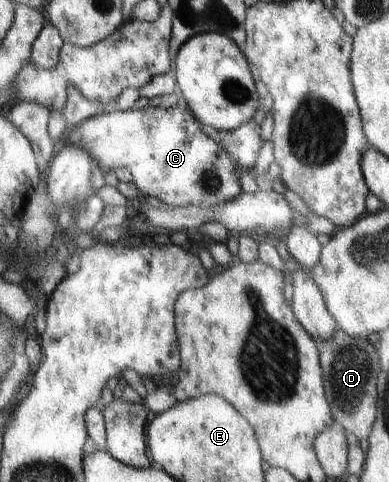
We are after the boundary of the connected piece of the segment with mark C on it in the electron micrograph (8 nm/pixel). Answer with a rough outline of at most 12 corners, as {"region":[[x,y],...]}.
{"region":[[184,108],[112,110],[72,128],[143,194],[214,209],[244,192]]}

